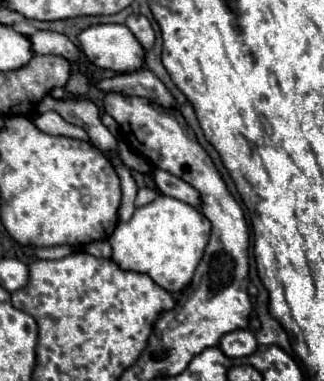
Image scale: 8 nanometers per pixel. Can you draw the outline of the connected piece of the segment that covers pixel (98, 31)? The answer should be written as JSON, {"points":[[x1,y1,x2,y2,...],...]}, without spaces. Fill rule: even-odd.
{"points":[[95,25,79,33,87,59,109,71,133,73,145,65,145,49,125,25]]}

